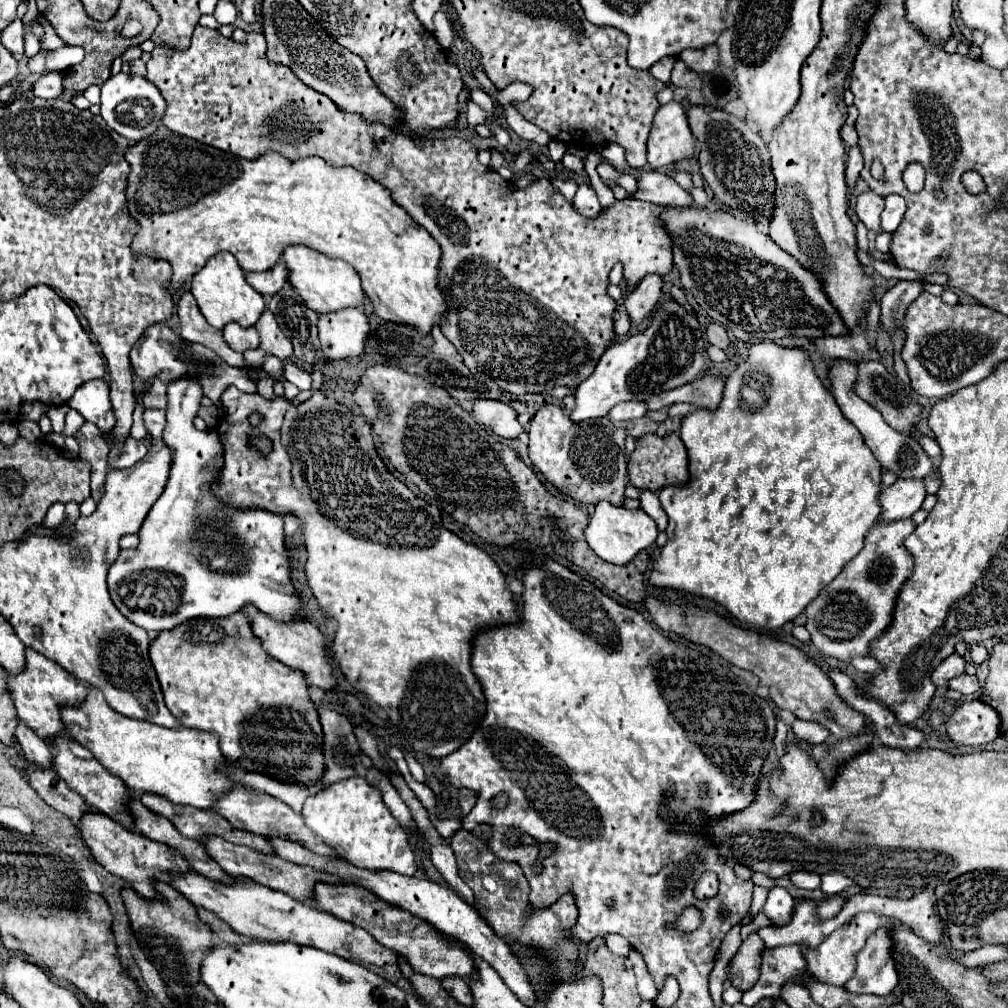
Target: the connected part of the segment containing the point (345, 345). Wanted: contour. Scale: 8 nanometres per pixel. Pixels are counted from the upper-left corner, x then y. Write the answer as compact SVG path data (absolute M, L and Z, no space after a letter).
M347 309L319 317L321 351L329 359L347 359L363 353L371 327L363 309Z

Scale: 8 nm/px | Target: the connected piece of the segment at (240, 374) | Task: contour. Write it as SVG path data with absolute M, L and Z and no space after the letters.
M151 325L151 327L147 327L143 331L139 341L131 349L131 365L133 365L135 373L143 381L149 381L151 377L159 377L163 383L169 383L175 377L183 377L183 375L199 377L203 381L201 385L203 385L205 397L209 397L219 407L219 415L223 415L223 407L219 403L219 395L229 385L235 385L237 389L241 389L245 393L255 393L257 391L257 383L249 379L245 367L231 367L231 365L227 365L219 355L215 355L215 351L211 351L211 349L199 345L199 343L179 341L179 337L167 325Z

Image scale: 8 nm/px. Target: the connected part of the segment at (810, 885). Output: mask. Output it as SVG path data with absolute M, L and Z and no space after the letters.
M807 871L791 873L789 879L791 879L791 883L793 883L797 889L815 889L815 887L819 885L819 875L807 873Z

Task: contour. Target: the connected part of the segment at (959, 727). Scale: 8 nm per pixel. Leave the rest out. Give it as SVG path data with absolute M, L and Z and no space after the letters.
M983 701L961 703L945 721L947 737L959 745L983 745L999 737L1001 719Z

